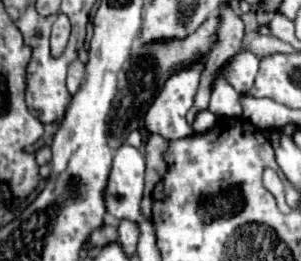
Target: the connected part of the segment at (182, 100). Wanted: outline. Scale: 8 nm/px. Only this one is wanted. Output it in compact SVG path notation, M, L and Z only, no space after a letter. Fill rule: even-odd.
M195 60L191 62L187 68L183 68L181 72L173 74L167 78L161 94L155 98L153 106L147 110L145 114L145 124L147 124L147 130L151 134L161 134L169 140L179 140L179 138L189 138L193 136L193 128L187 124L185 120L185 114L187 110L193 106L193 100L195 100L195 94L197 94L197 88L199 88L199 80L201 80L201 74L205 70L205 60Z

